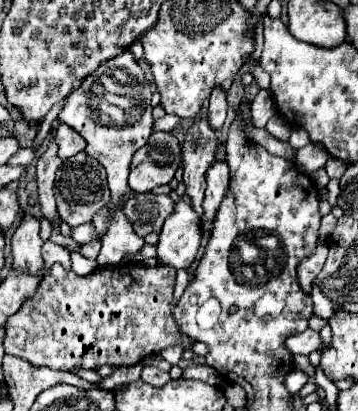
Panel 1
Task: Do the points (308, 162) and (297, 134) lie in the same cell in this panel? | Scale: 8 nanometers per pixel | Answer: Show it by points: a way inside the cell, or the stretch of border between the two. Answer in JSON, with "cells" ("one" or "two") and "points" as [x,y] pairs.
{"cells":"two","points":[[298,150],[302,147],[305,147],[306,145],[309,145],[311,142]]}

